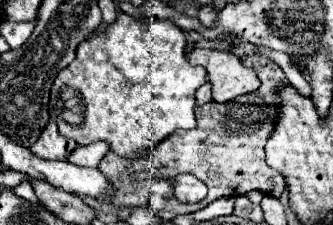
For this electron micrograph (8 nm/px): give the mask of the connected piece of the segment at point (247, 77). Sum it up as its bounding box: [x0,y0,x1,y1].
[186,48,260,102]

